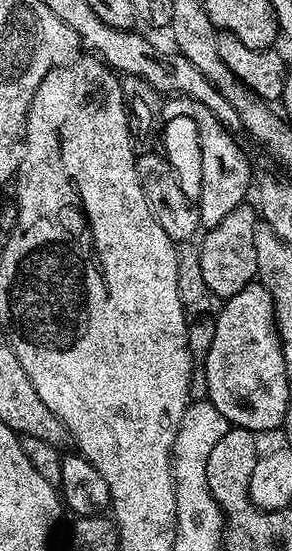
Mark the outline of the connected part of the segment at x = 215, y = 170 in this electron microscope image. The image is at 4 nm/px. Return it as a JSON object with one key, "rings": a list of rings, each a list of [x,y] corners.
{"rings":[[[168,98],[163,104],[163,115],[188,115],[197,123],[201,151],[201,193],[197,202],[199,221],[207,229],[221,225],[221,221],[225,221],[225,216],[233,213],[237,205],[244,203],[248,191],[252,190],[251,163],[247,160],[246,153],[239,148],[236,136],[227,130],[226,125],[196,99]]]}

